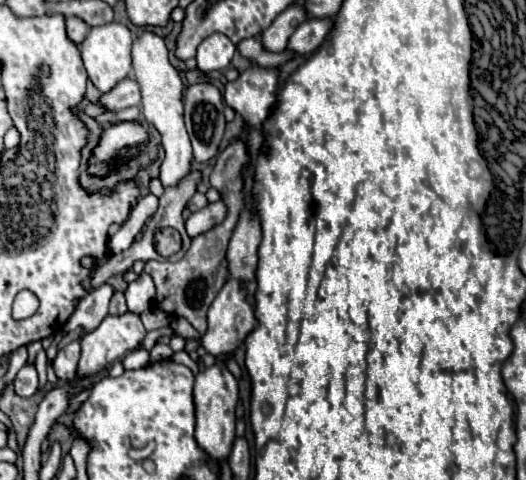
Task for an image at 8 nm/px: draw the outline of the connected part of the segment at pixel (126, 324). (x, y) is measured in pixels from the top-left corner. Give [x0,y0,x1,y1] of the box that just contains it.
[76,312,146,380]

